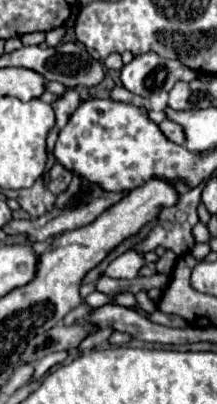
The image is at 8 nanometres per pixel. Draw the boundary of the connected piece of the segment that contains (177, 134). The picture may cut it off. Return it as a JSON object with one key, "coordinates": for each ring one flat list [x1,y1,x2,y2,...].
{"coordinates":[[164,119,160,125,160,131,166,135,166,139,170,139,172,143,184,145,184,129,178,123,172,123,170,119]]}

